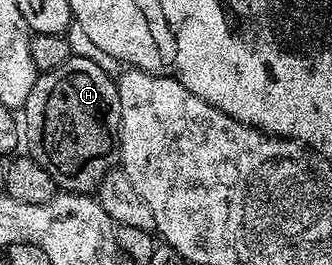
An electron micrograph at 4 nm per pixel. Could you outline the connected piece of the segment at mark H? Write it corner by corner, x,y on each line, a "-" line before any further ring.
75,56
66,60
66,64
60,65
59,68
37,73
34,88
30,88
30,96
26,96
26,104
22,108
22,138
26,143
26,150
28,146
27,153
38,164
42,164
42,168
46,168
46,172
50,172
50,176
56,181
56,185
61,191
70,194
92,194
99,191
100,182
117,165
120,156
120,97
116,87
116,78
102,72
102,68
98,68
98,64
94,64
94,60

